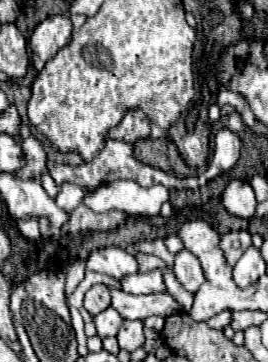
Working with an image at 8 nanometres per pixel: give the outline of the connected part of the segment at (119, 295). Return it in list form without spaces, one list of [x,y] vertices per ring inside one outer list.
[[[109,287],[111,293],[111,306],[119,311],[123,319],[147,319],[151,315],[169,317],[169,313],[181,311],[177,301],[167,293],[151,293],[151,295],[129,295],[121,289]]]

